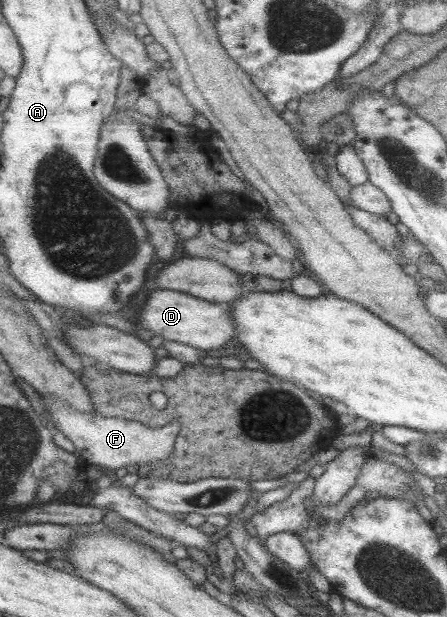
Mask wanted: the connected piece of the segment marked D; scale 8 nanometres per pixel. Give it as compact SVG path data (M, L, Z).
M154 289L139 310L140 327L162 339L192 345L202 350L219 350L228 340L237 338L235 316L228 304L212 303L185 292Z

